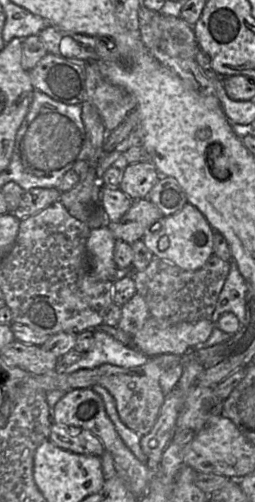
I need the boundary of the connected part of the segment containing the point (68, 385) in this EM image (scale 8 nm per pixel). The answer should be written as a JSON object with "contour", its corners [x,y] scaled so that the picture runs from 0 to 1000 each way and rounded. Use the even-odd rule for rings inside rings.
{"contour":[[[635,705],[588,711],[584,719],[541,731],[486,733],[404,725],[369,735],[322,735],[286,743],[216,737],[184,745],[129,747],[110,755],[110,771],[161,775],[180,783],[208,777],[267,781],[286,775],[361,773],[392,767],[443,789],[475,839],[545,867],[580,865],[604,851],[643,803],[643,783],[627,771],[627,749],[663,733],[710,725],[714,711],[686,705]]]}

